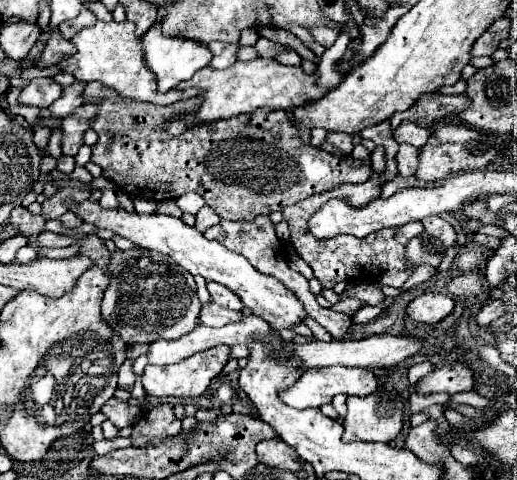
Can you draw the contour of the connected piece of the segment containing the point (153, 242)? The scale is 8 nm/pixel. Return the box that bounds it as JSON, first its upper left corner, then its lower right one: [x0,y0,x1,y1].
[69,200,307,330]

